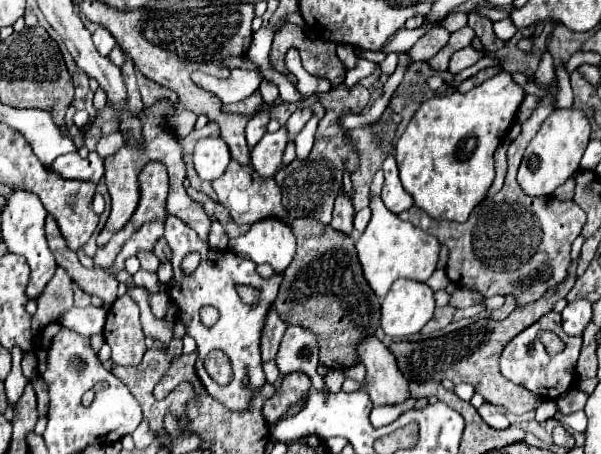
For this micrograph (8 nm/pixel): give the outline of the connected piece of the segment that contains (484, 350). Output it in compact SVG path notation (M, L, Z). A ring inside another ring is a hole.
M572 261L569 266L569 274L565 278L565 282L561 282L561 286L547 290L547 294L543 298L539 298L537 302L531 302L529 306L517 306L505 320L493 320L489 316L479 318L477 322L473 322L467 328L449 332L445 336L437 336L437 338L427 338L421 342L393 342L389 346L389 350L393 352L393 356L397 358L397 366L399 370L411 378L415 382L441 382L445 378L449 378L451 382L459 384L459 382L469 382L471 386L475 386L475 390L485 398L485 402L501 406L503 410L511 412L511 414L525 414L529 410L535 410L543 398L537 398L537 394L509 382L503 374L499 374L499 356L501 350L515 338L515 334L519 334L521 330L529 328L533 322L537 322L543 314L551 312L555 302L559 298L565 298L569 294L569 290L573 288L576 282L576 268L578 261Z

